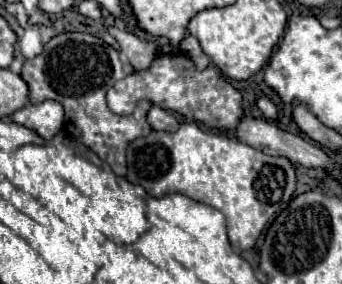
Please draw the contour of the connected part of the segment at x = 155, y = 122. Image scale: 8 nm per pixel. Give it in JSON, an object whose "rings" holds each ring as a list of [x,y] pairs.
{"rings":[[[150,107],[146,119],[148,119],[150,127],[156,131],[176,131],[180,127],[178,119],[170,111],[164,111],[160,107]]]}

